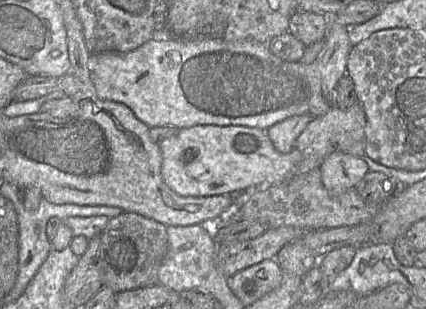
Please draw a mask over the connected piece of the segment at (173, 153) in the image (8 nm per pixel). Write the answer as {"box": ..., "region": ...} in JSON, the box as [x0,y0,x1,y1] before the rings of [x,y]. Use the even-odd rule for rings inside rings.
{"box":[159,125,302,196],"region":[[[197,125],[181,128],[177,134],[162,140],[159,148],[162,154],[162,178],[173,191],[181,196],[236,195],[278,185],[293,175],[302,160],[300,151],[295,148],[288,153],[277,151],[268,136],[267,129],[245,126]]]}

